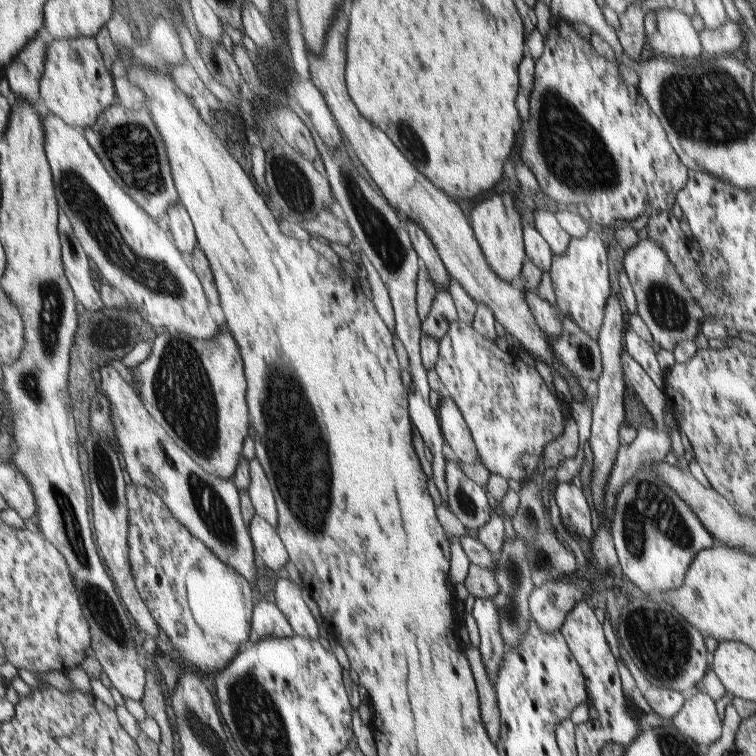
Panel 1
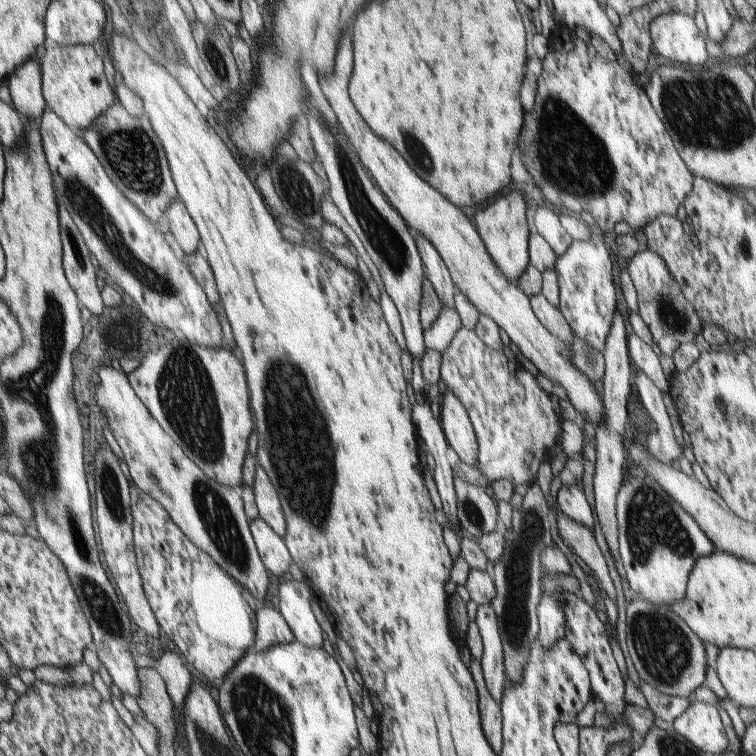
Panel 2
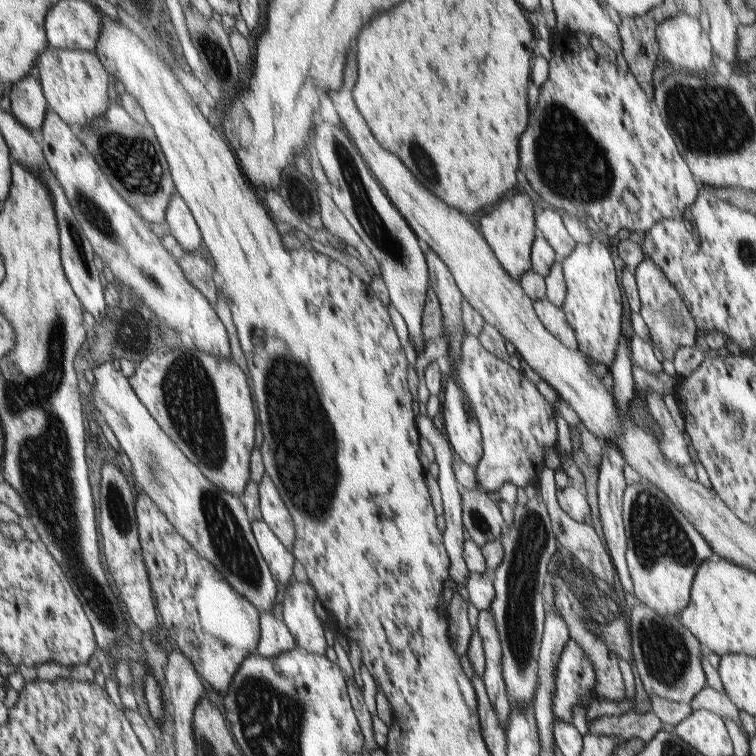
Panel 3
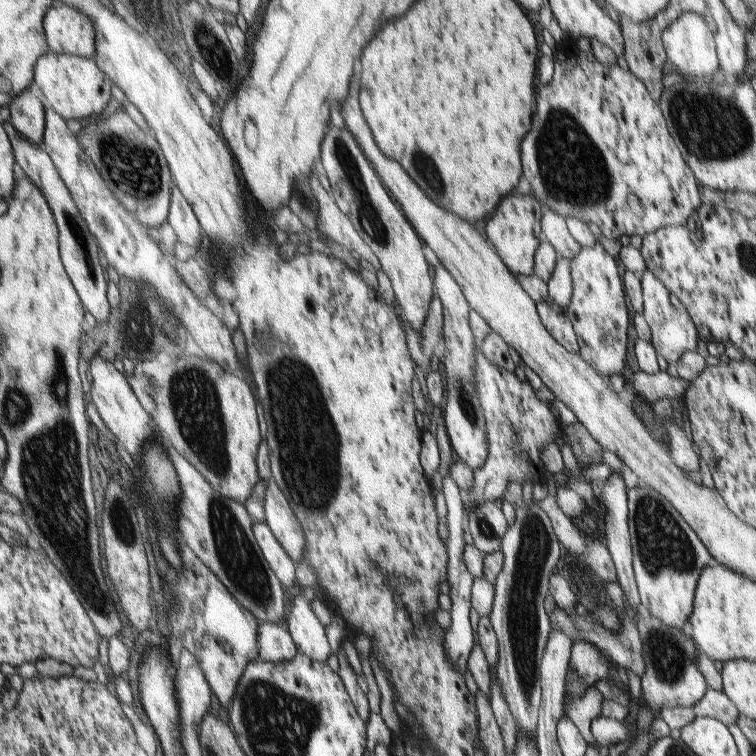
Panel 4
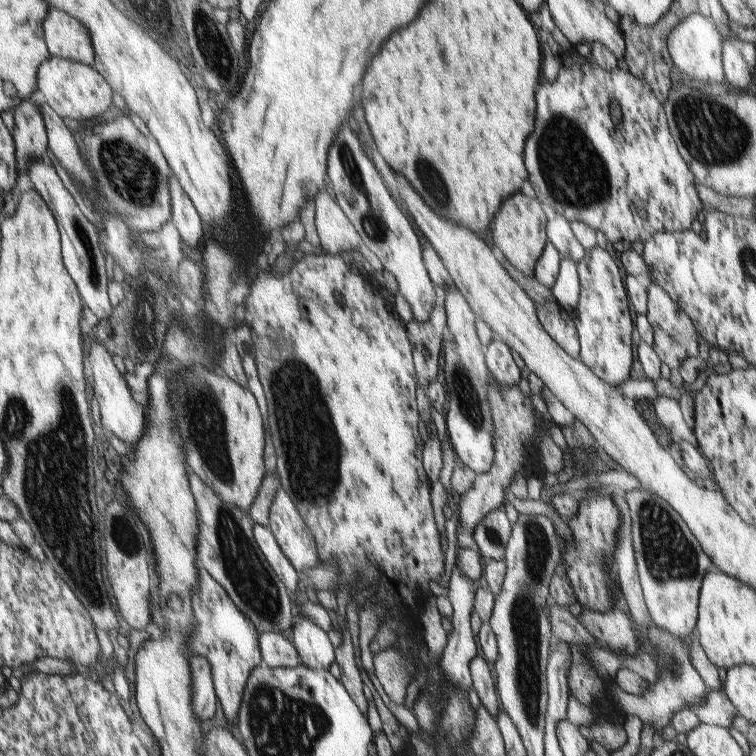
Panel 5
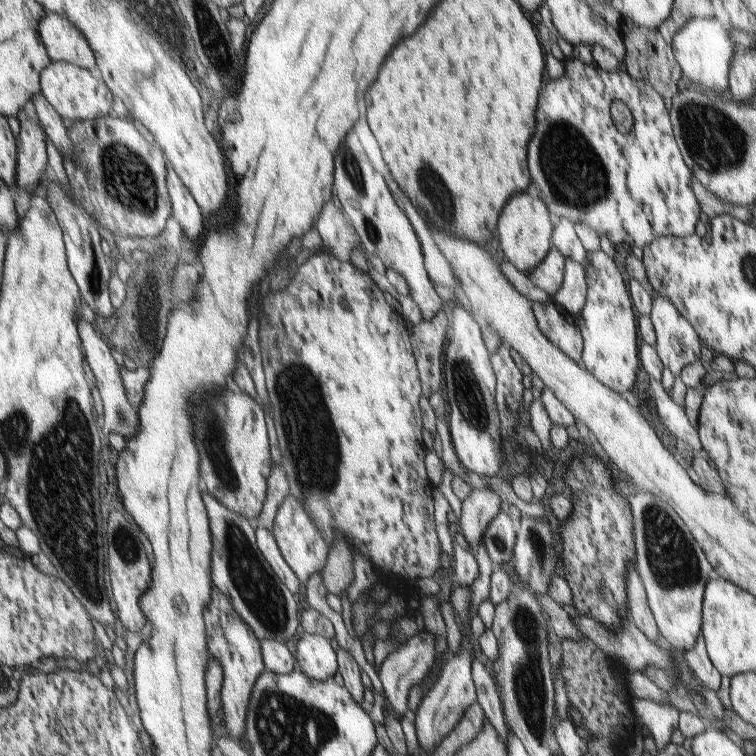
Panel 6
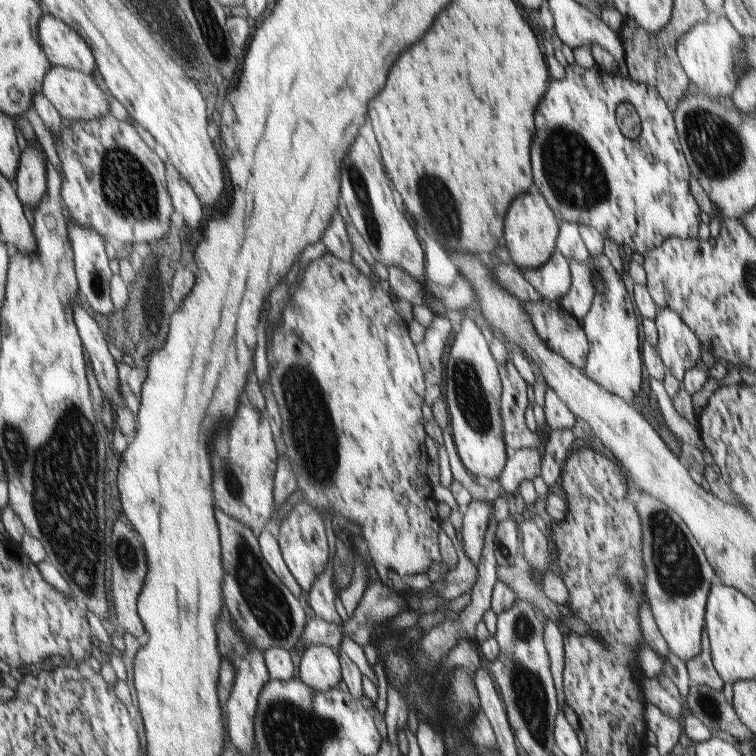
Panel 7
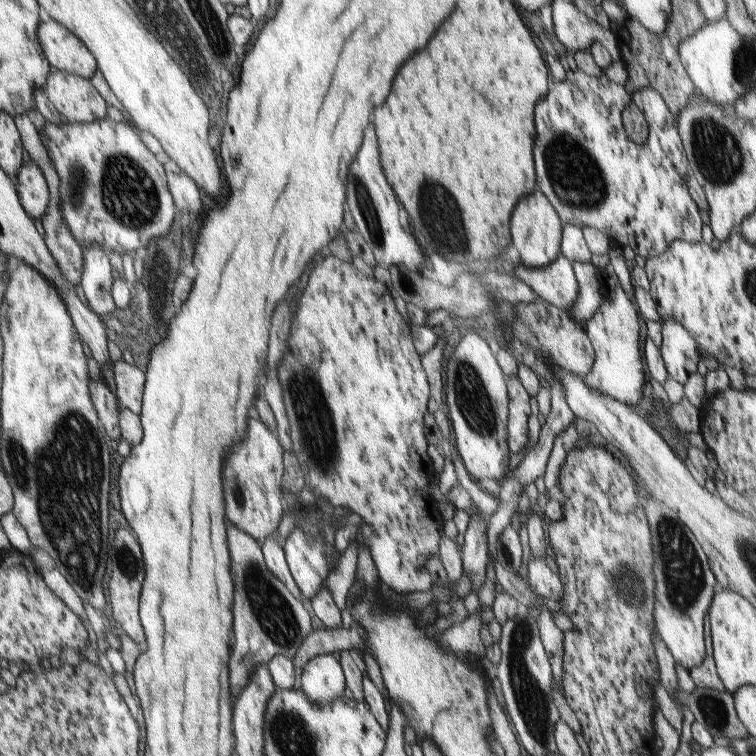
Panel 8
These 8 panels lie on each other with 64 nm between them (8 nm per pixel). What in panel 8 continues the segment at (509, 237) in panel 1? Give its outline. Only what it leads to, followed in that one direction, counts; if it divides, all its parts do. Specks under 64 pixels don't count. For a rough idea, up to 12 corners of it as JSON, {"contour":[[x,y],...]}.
{"contour":[[538,190],[512,216],[528,268],[562,254],[564,221]]}

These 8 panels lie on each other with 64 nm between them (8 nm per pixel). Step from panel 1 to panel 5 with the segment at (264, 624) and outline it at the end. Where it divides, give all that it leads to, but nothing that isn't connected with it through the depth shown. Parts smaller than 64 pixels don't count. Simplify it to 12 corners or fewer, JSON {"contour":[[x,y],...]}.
{"contour":[[261,632],[263,664],[296,668],[302,662],[287,634]]}

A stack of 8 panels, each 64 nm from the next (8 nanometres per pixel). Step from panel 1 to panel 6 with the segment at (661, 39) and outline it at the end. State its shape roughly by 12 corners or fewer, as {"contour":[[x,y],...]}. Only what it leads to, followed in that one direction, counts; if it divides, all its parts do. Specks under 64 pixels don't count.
{"contour":[[714,18],[678,29],[675,59],[706,92],[729,94],[736,52]]}

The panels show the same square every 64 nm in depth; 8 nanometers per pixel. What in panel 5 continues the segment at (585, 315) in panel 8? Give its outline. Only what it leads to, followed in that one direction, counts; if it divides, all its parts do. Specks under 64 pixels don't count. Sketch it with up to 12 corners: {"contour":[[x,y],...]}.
{"contour":[[561,257],[552,294],[564,309],[576,310],[580,276],[571,258]]}

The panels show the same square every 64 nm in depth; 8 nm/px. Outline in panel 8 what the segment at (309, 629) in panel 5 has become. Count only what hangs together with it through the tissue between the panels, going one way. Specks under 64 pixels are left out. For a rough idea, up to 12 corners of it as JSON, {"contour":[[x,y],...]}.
{"contour":[[332,654],[310,658],[298,685],[312,704],[342,700],[346,684]]}

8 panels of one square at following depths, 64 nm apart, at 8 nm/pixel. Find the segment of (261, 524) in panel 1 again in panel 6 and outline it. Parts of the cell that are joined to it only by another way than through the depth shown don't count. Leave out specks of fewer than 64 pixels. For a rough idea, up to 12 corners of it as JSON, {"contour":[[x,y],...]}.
{"contour":[[255,526],[260,552],[293,593],[301,582],[286,564],[273,532]]}

